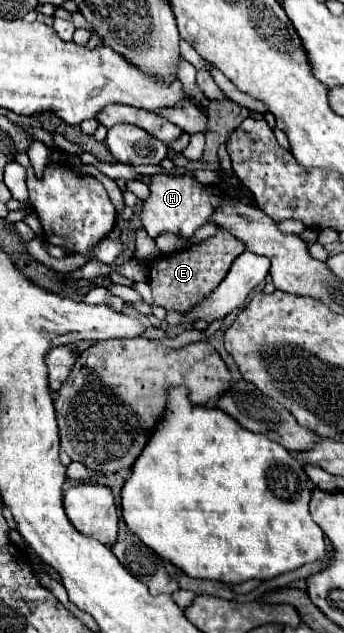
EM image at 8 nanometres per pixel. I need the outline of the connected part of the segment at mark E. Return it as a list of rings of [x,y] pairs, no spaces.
[[[218,232],[204,242],[192,244],[190,248],[156,256],[148,262],[148,284],[152,288],[156,304],[176,312],[188,312],[190,308],[198,306],[222,282],[234,258],[240,256],[244,250],[244,244],[232,238],[232,234]]]

